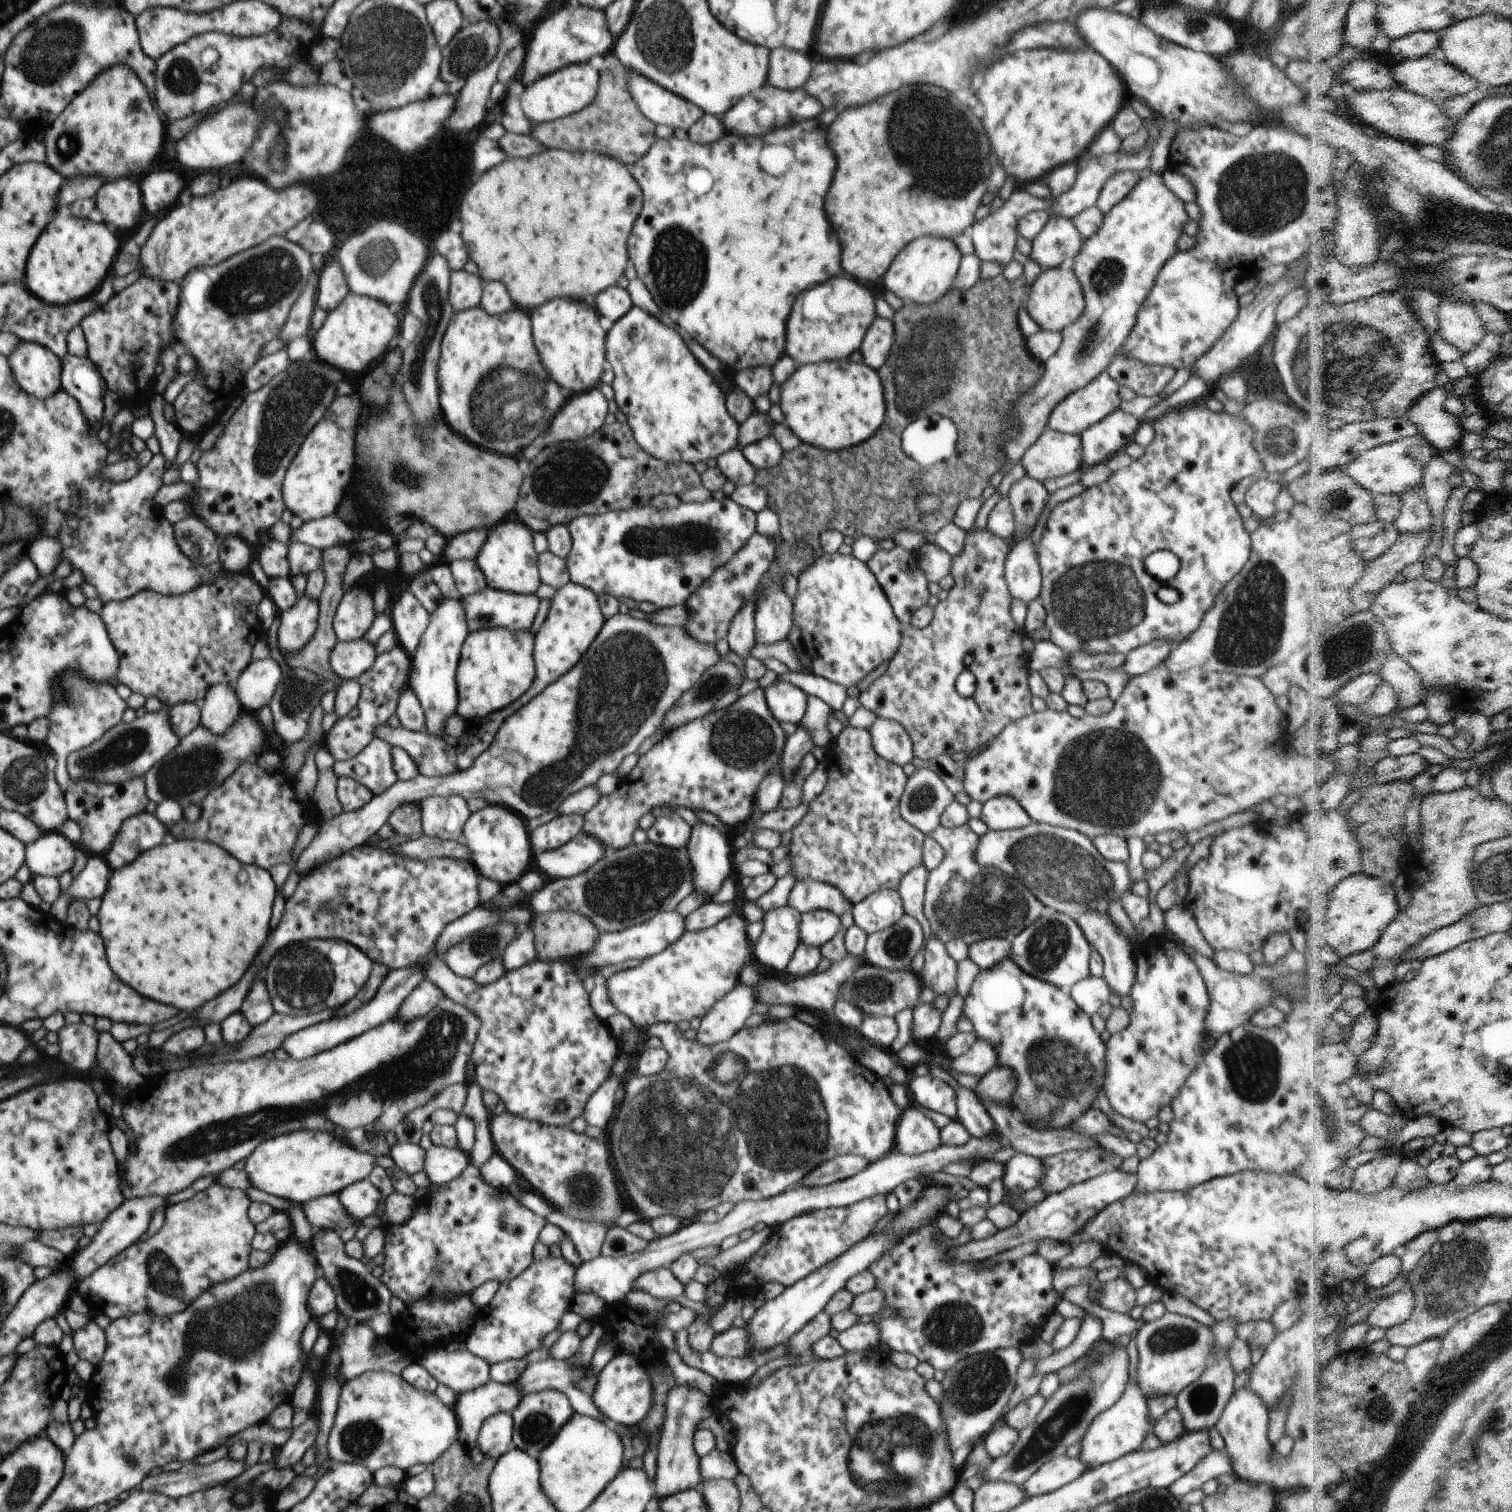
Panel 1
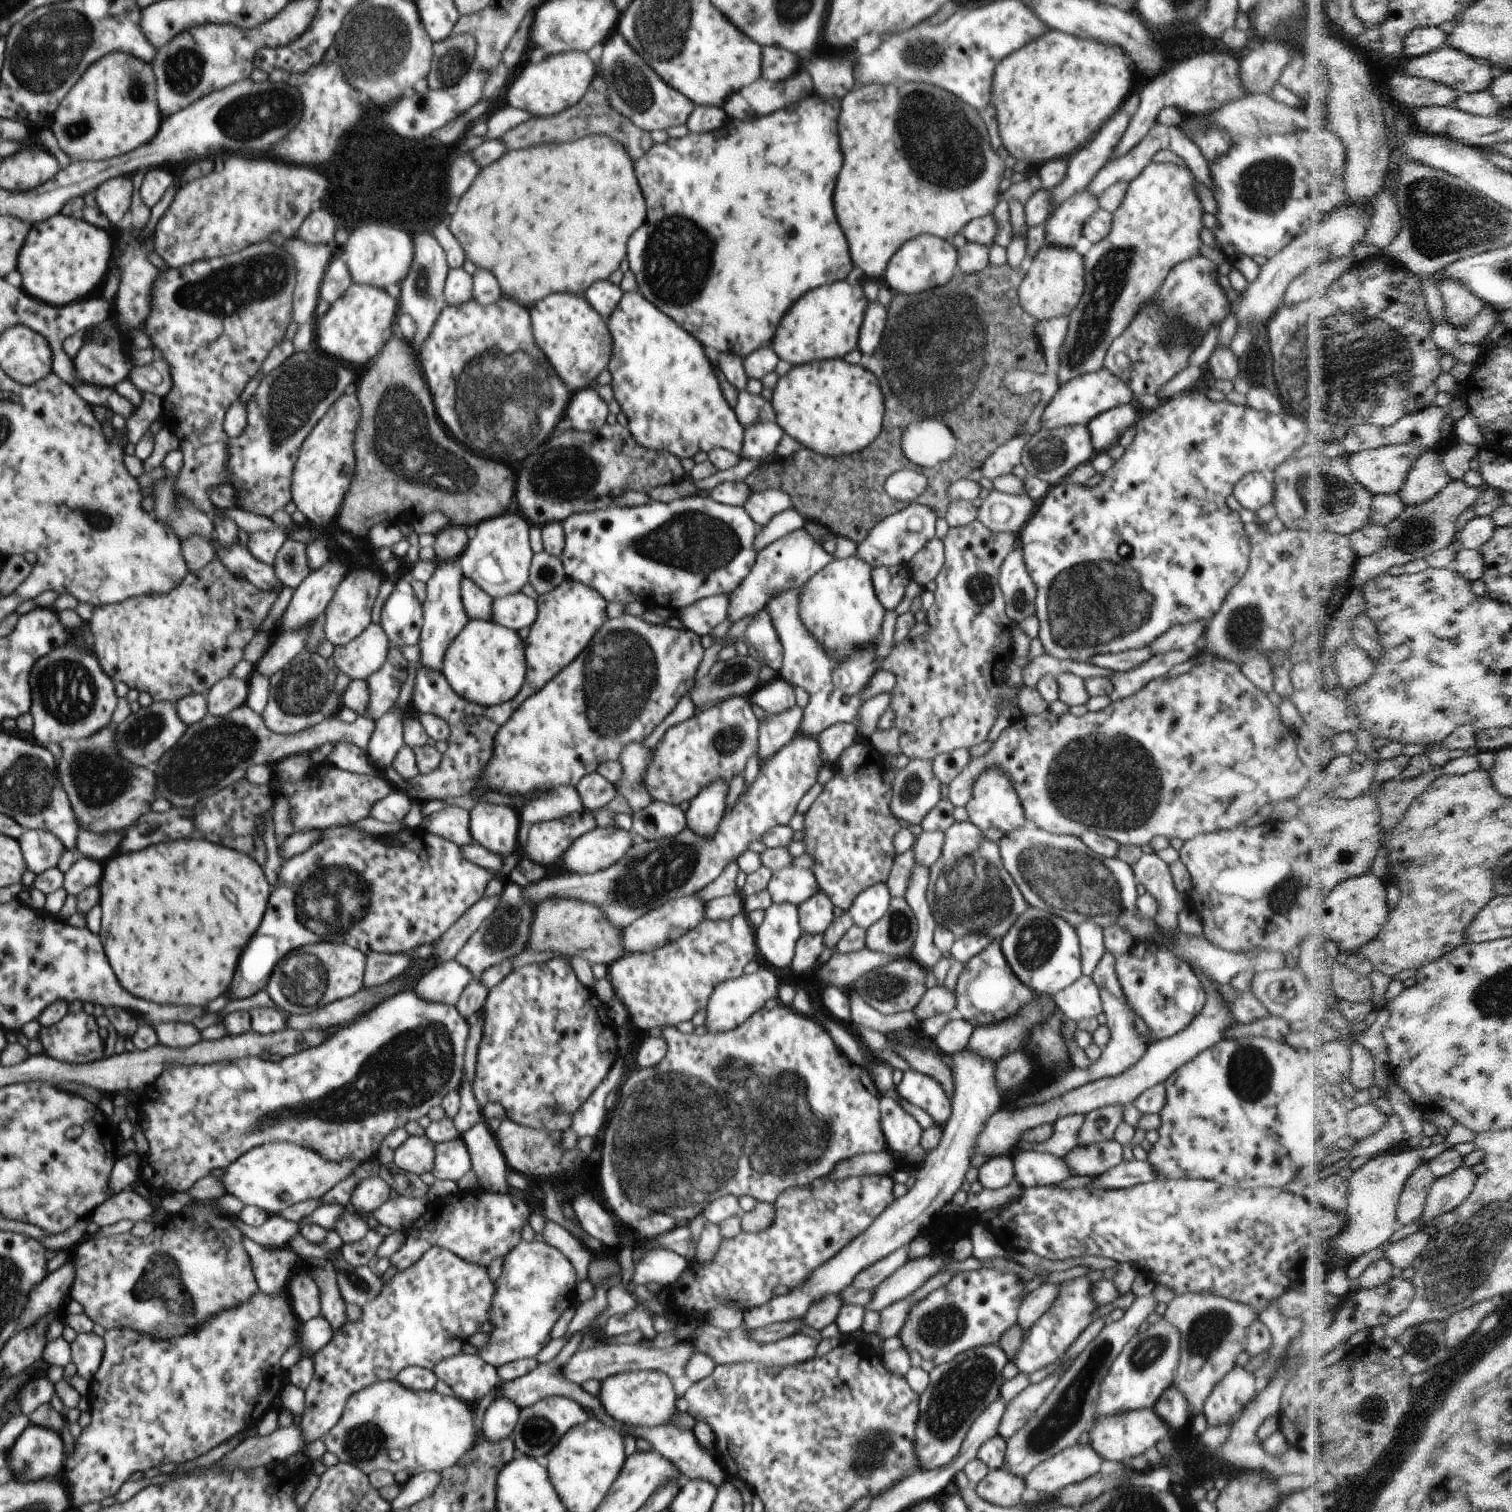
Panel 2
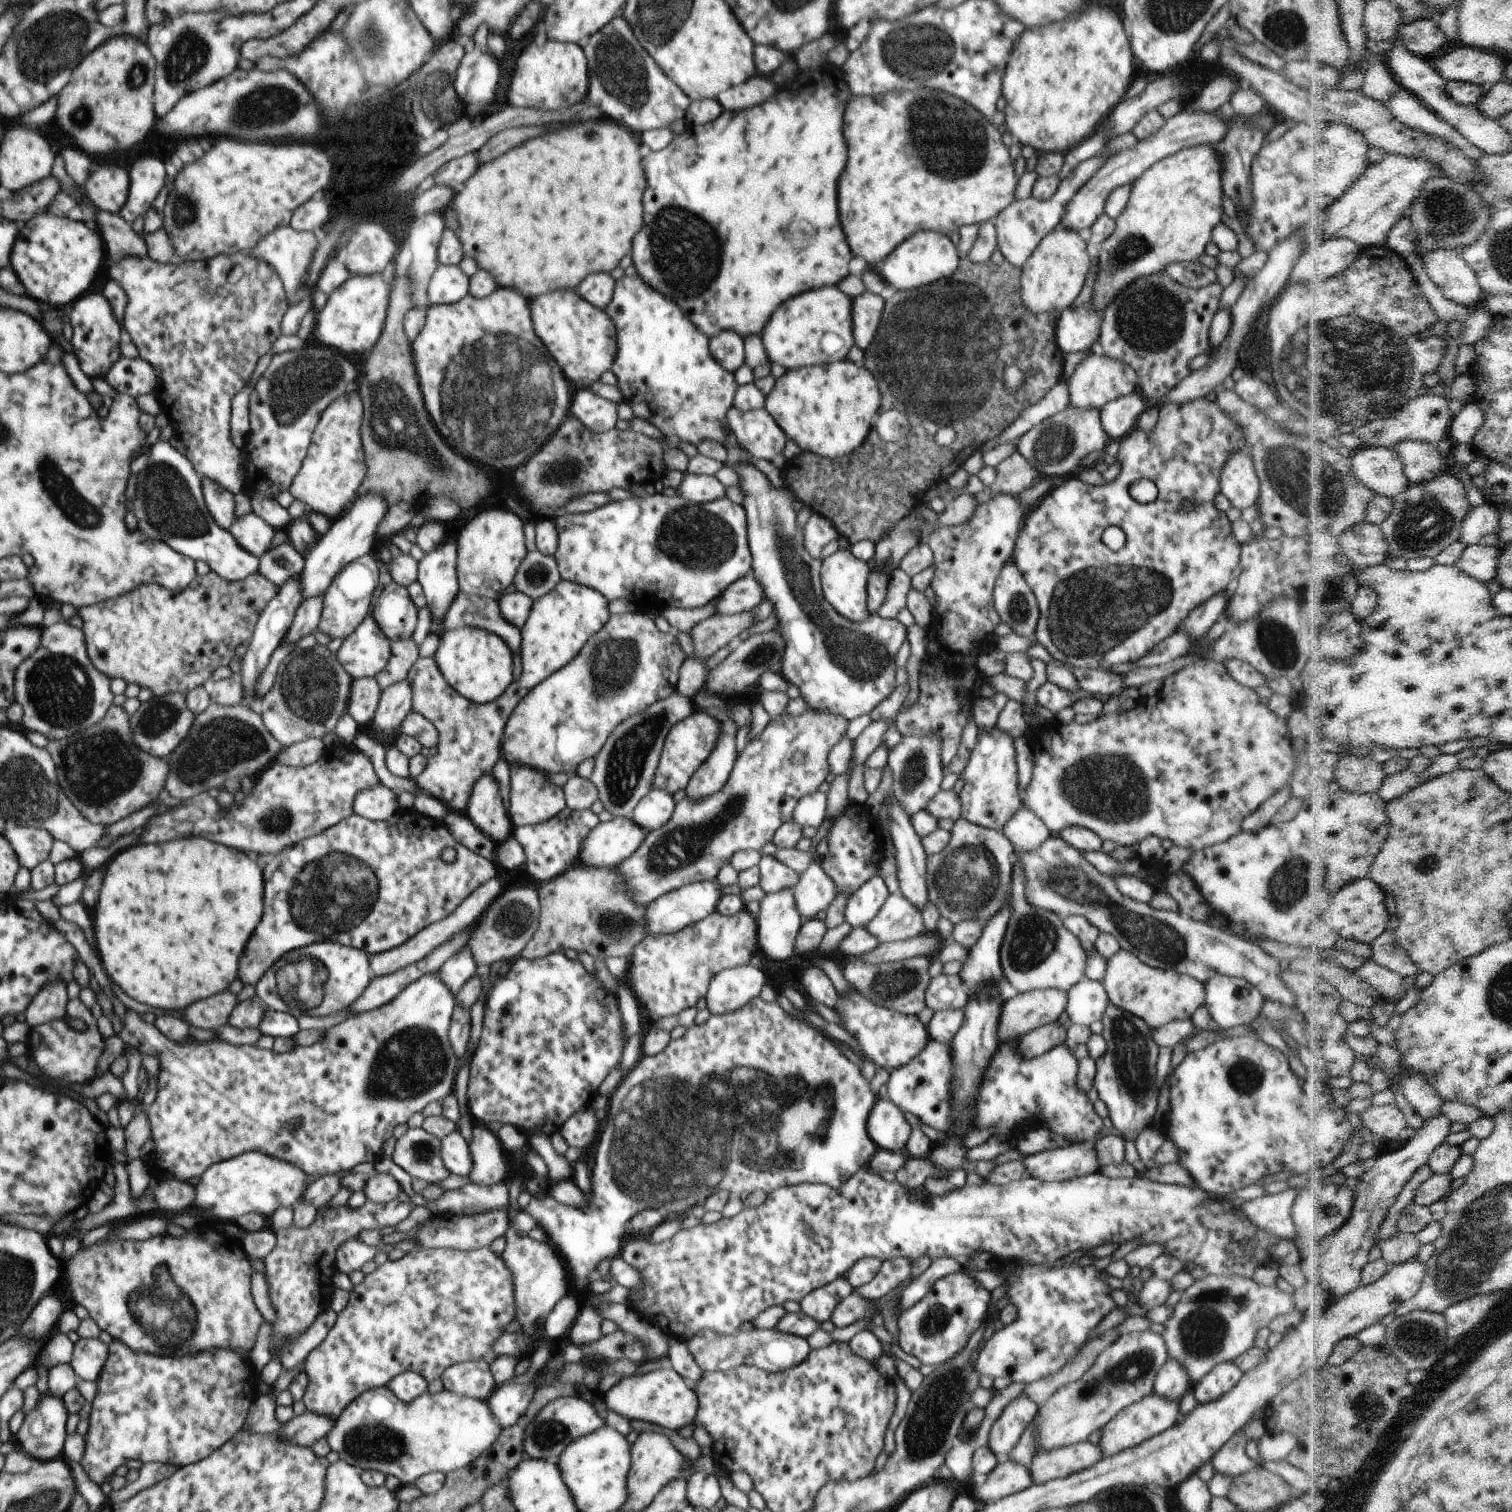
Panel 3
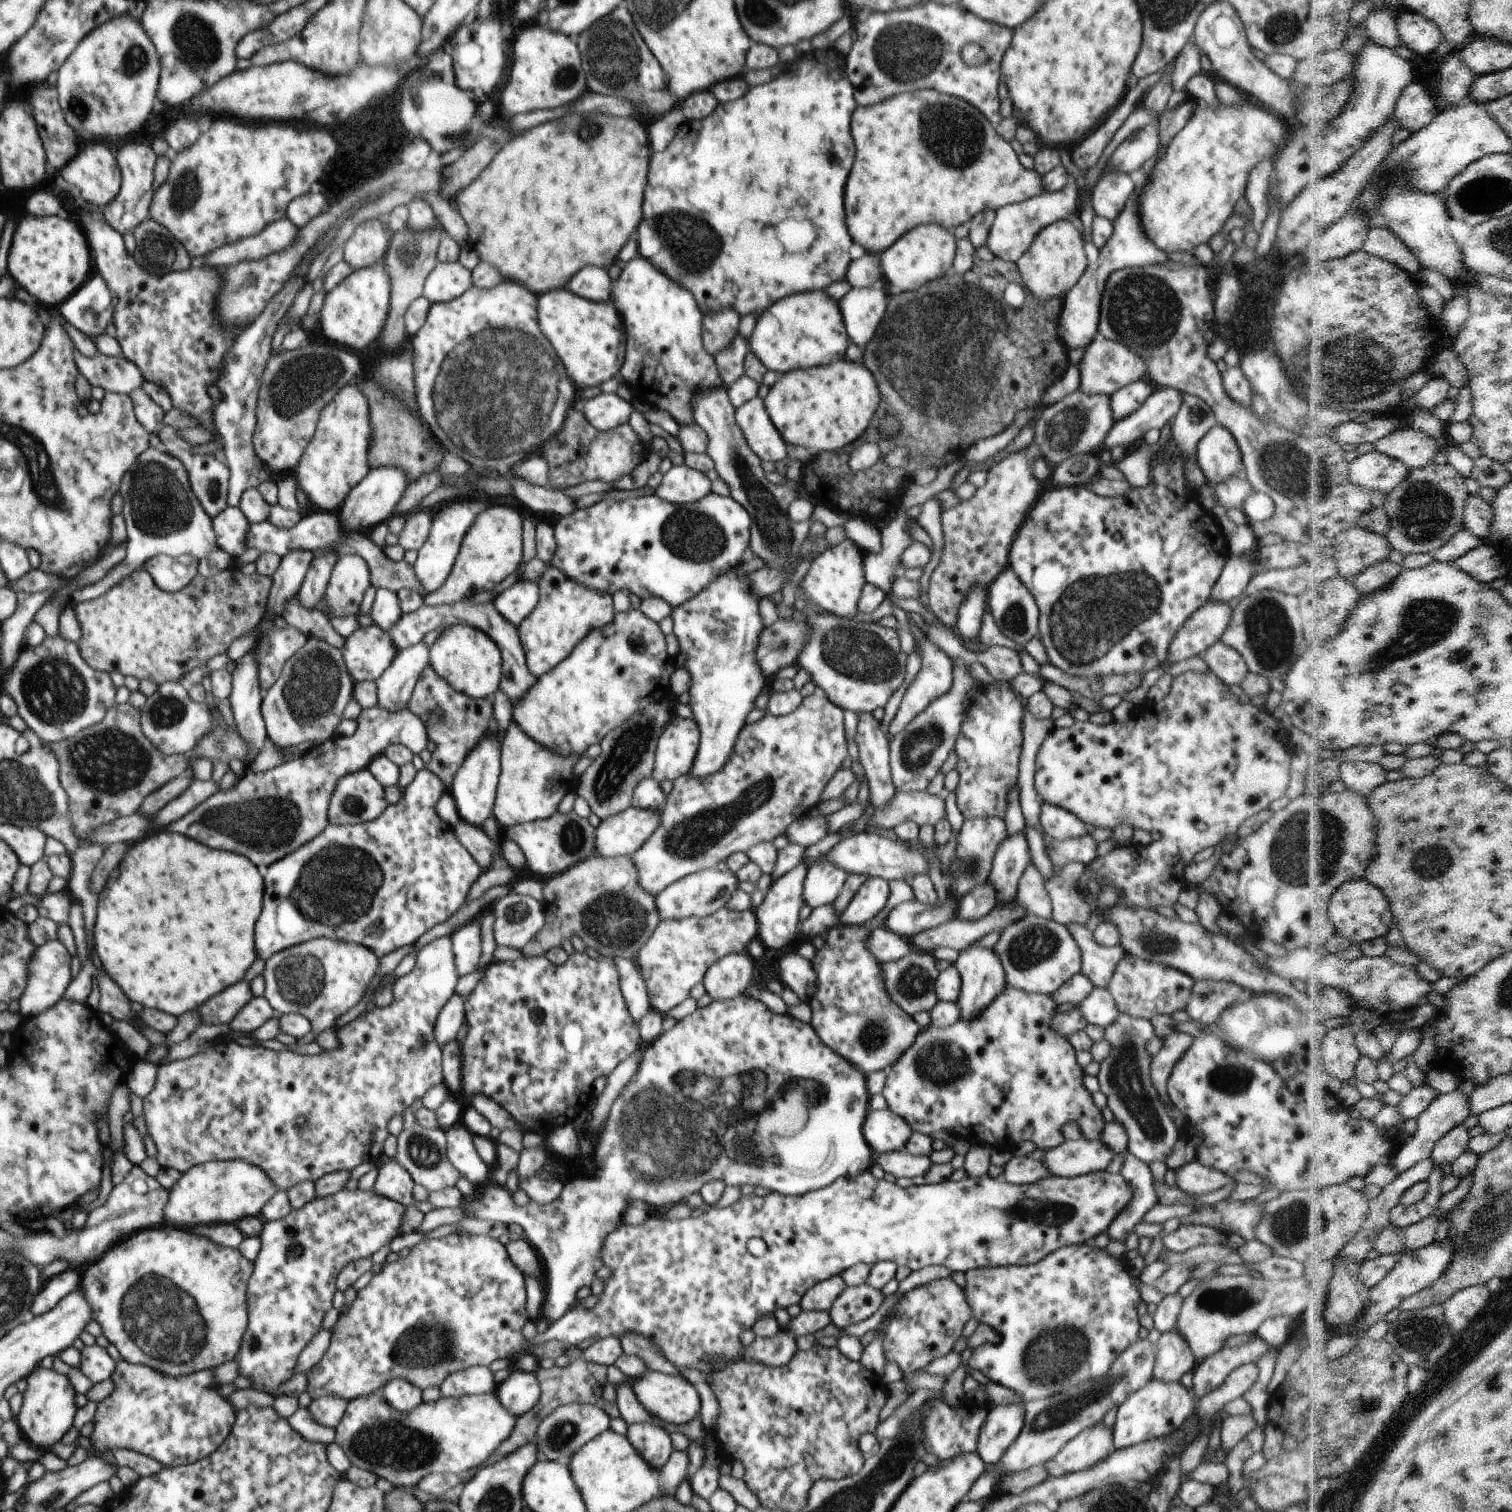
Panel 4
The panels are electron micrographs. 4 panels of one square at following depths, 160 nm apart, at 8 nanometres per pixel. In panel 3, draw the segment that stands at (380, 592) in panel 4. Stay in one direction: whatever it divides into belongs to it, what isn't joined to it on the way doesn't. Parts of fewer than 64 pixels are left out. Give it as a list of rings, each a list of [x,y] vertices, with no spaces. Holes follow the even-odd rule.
[[[396,581],[390,582],[371,611],[374,620],[390,642],[412,638],[418,622],[419,608],[412,602],[407,587]]]

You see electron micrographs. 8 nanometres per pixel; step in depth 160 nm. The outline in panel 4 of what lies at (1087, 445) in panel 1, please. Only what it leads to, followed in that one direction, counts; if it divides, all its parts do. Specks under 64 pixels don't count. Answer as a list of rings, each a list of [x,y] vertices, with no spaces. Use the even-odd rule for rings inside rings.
[[[1140,379],[1111,394],[1110,404],[1113,422],[1118,423],[1138,410],[1155,388],[1148,379]]]

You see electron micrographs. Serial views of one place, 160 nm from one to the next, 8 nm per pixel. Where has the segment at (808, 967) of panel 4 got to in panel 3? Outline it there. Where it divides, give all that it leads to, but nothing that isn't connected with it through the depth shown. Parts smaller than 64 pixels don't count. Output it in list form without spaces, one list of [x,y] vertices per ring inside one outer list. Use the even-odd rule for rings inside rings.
[[[811,967],[800,976],[799,983],[805,987],[805,996],[812,1002],[835,1008],[840,995],[830,977],[820,967]]]

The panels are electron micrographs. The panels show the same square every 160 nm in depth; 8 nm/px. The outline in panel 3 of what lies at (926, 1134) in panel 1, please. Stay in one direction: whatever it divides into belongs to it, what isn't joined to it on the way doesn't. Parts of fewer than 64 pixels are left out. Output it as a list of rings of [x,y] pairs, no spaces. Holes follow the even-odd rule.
[[[880,1098],[871,1108],[867,1129],[878,1148],[894,1152],[906,1146],[912,1130],[903,1110],[891,1100]]]

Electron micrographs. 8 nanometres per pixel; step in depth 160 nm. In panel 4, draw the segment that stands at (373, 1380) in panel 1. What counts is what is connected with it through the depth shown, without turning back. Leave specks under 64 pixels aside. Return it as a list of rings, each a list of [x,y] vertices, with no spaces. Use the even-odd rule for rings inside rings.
[[[376,1390],[376,1392],[372,1392],[369,1395],[356,1397],[355,1399],[348,1401],[342,1420],[340,1420],[340,1422],[335,1426],[336,1444],[339,1444],[343,1448],[344,1454],[346,1454],[348,1460],[350,1460],[352,1466],[369,1470],[370,1472],[377,1474],[379,1478],[386,1478],[386,1480],[391,1482],[395,1488],[412,1490],[417,1486],[418,1482],[420,1482],[421,1478],[424,1478],[430,1473],[452,1473],[455,1475],[460,1475],[460,1473],[464,1472],[464,1470],[480,1467],[483,1462],[495,1452],[496,1448],[500,1446],[500,1443],[504,1442],[504,1440],[510,1436],[510,1433],[515,1426],[516,1419],[516,1416],[513,1416],[507,1408],[502,1406],[502,1403],[497,1400],[494,1394],[491,1395],[490,1393],[466,1395],[458,1398],[441,1396],[436,1401],[422,1401],[414,1410],[400,1412],[398,1409],[394,1409],[390,1405],[386,1404],[386,1402],[384,1402],[384,1396],[382,1396],[380,1391]]]

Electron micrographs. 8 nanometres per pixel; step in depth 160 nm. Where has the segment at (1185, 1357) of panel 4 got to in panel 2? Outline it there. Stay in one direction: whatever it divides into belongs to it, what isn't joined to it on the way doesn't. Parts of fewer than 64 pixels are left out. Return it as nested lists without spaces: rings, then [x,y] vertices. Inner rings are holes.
[[[1170,1386],[1164,1390],[1164,1394],[1158,1398],[1154,1410],[1172,1430],[1183,1429],[1189,1425],[1188,1400],[1184,1398],[1184,1394],[1180,1390],[1176,1390],[1176,1386]]]

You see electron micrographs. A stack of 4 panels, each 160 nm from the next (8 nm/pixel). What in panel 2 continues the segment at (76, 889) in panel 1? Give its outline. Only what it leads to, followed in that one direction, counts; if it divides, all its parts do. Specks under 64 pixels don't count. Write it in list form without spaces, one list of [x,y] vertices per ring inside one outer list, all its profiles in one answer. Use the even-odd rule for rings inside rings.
[[[79,855],[63,876],[63,888],[67,894],[78,897],[88,886],[99,885],[102,878],[103,862]]]

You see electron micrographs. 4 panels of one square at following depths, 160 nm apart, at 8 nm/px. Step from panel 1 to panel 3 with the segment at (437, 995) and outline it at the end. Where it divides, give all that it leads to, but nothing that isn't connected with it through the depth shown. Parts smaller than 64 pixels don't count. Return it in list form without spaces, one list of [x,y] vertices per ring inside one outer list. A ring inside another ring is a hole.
[[[466,946],[449,958],[438,970],[439,977],[456,996],[460,989],[477,972],[477,964],[470,949]]]

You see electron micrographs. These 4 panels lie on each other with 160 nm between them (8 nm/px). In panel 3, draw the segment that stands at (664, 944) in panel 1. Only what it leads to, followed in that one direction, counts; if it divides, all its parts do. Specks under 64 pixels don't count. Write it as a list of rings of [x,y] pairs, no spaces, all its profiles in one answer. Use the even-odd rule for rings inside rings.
[[[716,880],[696,882],[674,889],[652,901],[645,908],[646,936],[674,934],[692,923],[705,919],[716,911],[716,905],[722,896],[719,886],[720,884]]]

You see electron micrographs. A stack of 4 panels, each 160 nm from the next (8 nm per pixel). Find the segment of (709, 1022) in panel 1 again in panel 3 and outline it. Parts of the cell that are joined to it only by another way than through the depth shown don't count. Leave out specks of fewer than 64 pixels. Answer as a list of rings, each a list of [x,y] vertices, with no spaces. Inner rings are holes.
[[[749,964],[723,970],[710,981],[707,1008],[712,1015],[733,1013],[758,997],[764,985],[763,970]]]

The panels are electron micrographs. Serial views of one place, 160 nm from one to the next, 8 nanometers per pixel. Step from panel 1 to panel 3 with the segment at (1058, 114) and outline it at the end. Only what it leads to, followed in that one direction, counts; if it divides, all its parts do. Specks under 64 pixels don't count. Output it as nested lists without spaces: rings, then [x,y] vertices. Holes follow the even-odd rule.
[[[1087,2],[1085,10],[1082,12],[1084,12],[1084,14],[1082,14],[1078,20],[1072,20],[1072,18],[1070,18],[1070,20],[1064,20],[1064,22],[1054,22],[1054,24],[1048,24],[1048,26],[1040,26],[1040,28],[1024,29],[1015,47],[1011,50],[1006,68],[1004,69],[1001,95],[1004,97],[1004,100],[1006,100],[1006,106],[1003,110],[1005,112],[1007,128],[1005,135],[1007,139],[1016,138],[1023,146],[1032,146],[1037,155],[1053,152],[1065,154],[1070,149],[1074,148],[1076,144],[1080,144],[1084,138],[1094,135],[1094,132],[1097,132],[1101,128],[1100,124],[1106,120],[1106,116],[1116,108],[1116,104],[1126,98],[1125,94],[1135,77],[1132,76],[1132,74],[1137,74],[1139,71],[1137,67],[1132,70],[1132,64],[1135,64],[1135,61],[1131,44],[1128,36],[1126,36],[1123,22],[1118,18],[1116,13],[1112,12],[1112,10],[1108,10],[1108,8],[1102,8],[1102,6],[1099,6],[1097,3],[1091,4],[1089,2]]]

